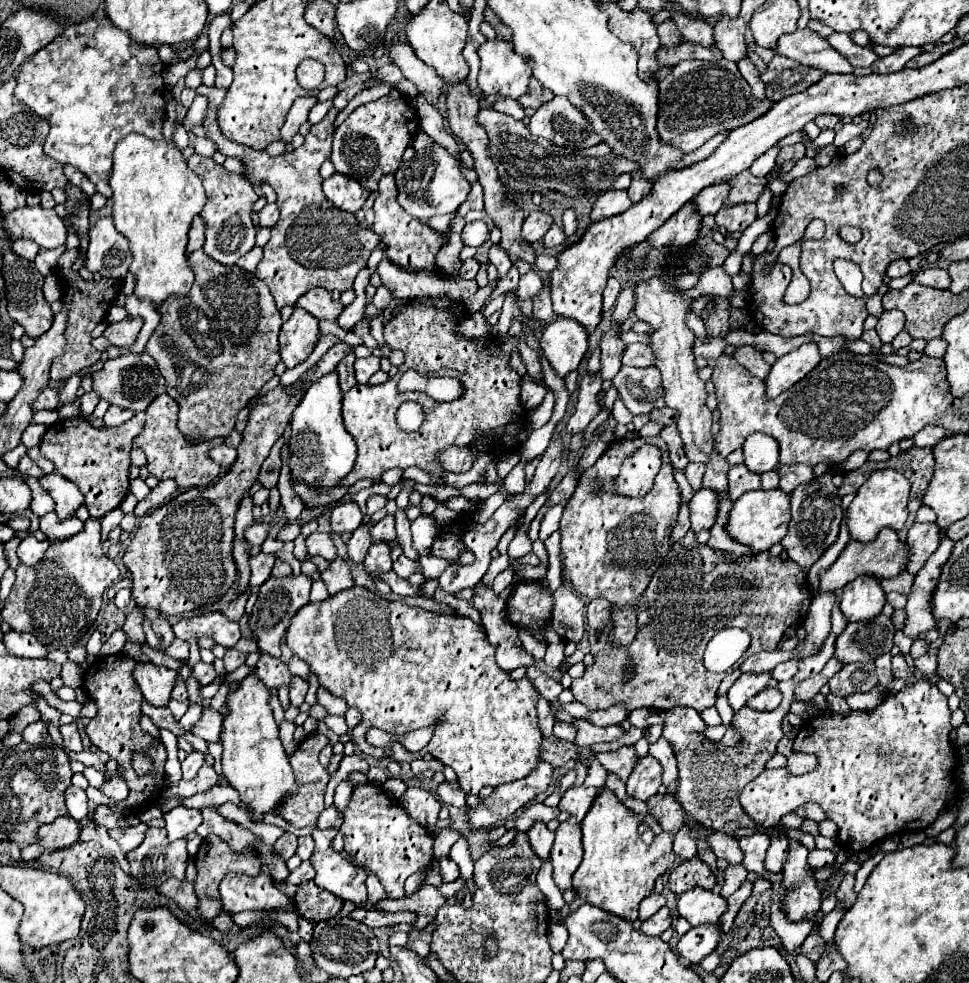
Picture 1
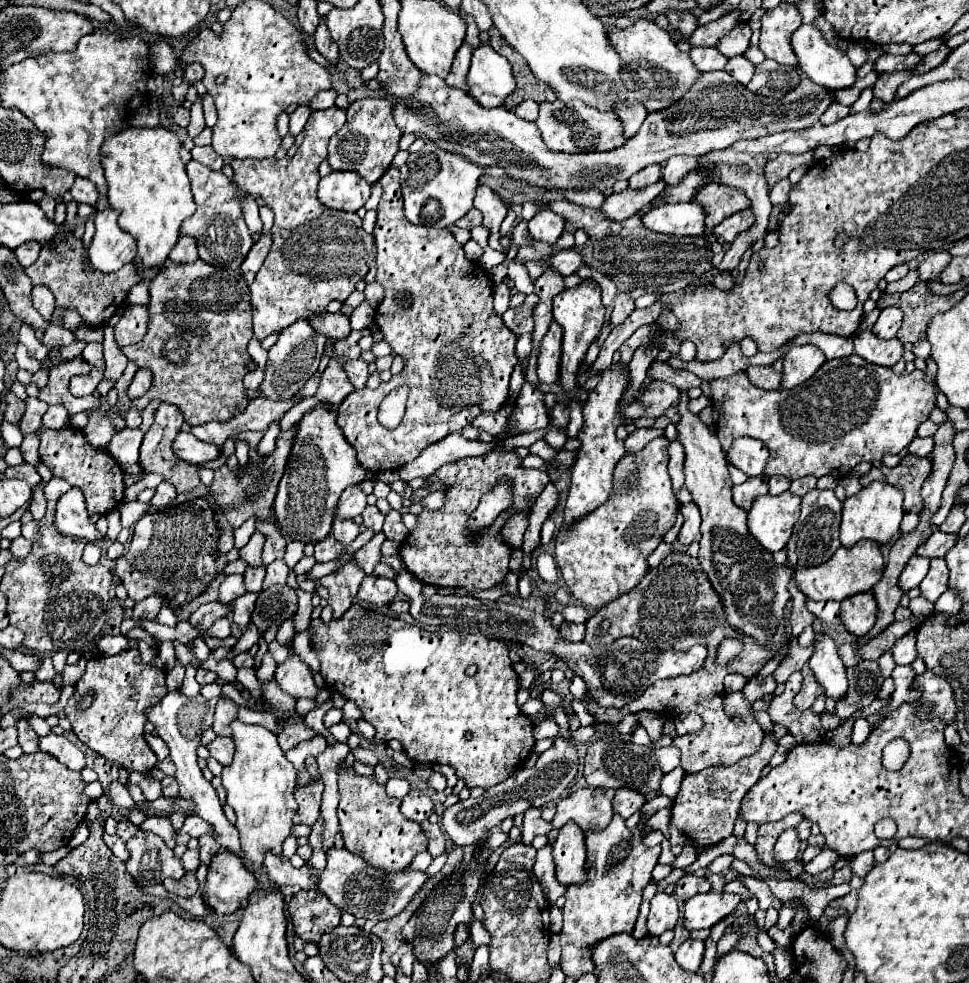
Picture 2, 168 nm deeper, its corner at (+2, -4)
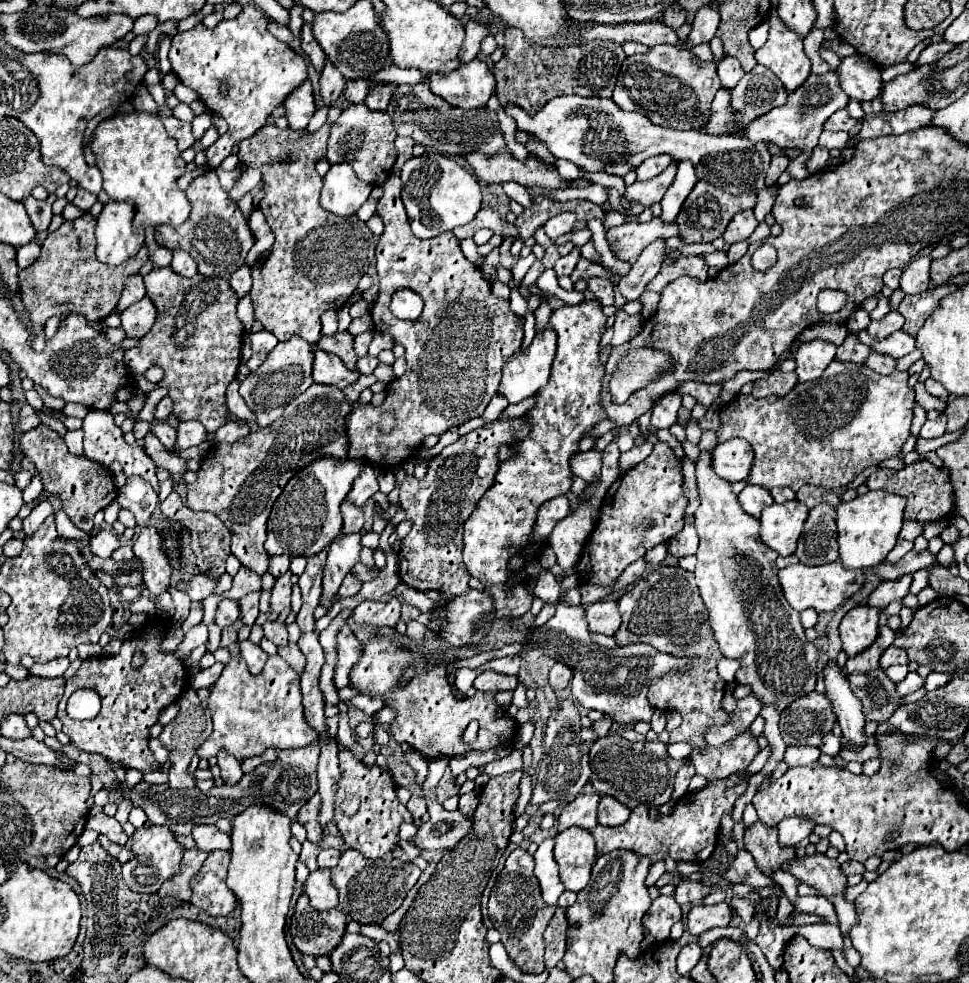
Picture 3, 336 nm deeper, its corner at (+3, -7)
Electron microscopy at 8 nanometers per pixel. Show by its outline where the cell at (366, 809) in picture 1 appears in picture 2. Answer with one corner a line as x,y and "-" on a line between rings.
343,762
339,764
339,792
341,792
341,802
339,802
339,824
341,824
341,834
345,842
345,850
361,856
369,866
379,868
383,872
403,872
417,854
427,850
427,836
423,834
421,826
417,822
407,820
399,812
401,800
389,798
385,794
385,788
375,782
375,776
357,776
353,768
345,768

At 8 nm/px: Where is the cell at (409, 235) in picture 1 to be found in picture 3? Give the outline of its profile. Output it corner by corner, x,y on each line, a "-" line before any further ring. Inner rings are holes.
390,175
390,179
382,187
384,187
384,195
378,201
378,209
376,209
376,215
384,221
384,233
380,237
380,243
376,245
376,269
380,277
380,293
372,307
372,321
376,331
388,333
394,337
396,343
404,345
406,349
404,357
408,361
408,369
402,377
394,379
386,387
388,395
380,409
374,409
372,405
358,405
358,403
354,405
354,411
348,417
348,439
352,439
352,447
348,451
350,457
354,459
366,459
370,463
382,465
384,469
392,469
404,463
408,457
412,457
412,453
420,447
426,435
442,435
448,429
458,427
464,421
480,417
484,413
492,395
498,391
504,361
512,353
516,353
522,345
524,329
520,317
512,313
510,303
502,297
492,295
490,283
482,277
480,269
474,267
464,257
464,253
460,251
460,241
452,233
444,233
428,241
422,241
412,233
400,199
400,177
-
404,287
424,297
426,305
416,321
402,321
394,317
390,311
392,295
-
384,411
392,411
396,417
396,425
388,435
380,431
380,415

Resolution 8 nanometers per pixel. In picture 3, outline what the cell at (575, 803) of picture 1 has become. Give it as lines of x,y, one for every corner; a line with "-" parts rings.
590,793
590,795
576,795
572,803
568,803
558,819
558,831
564,831
568,827
582,827
582,829
592,829
596,827
596,807
598,807
600,795

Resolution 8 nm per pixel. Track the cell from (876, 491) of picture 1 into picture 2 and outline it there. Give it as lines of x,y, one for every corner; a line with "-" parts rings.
873,482
855,496
843,502
843,520
841,520
841,544
845,548
853,548
861,538
875,540
877,544
887,544
891,538
899,534
899,524
903,518
903,492
885,482

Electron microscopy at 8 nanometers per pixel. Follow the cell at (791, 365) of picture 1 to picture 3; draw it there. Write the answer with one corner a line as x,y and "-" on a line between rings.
820,339
802,343
794,355
794,359
798,363
796,375
798,375
800,383
818,379
824,373
824,369
834,361
834,355
836,355
834,343
820,341

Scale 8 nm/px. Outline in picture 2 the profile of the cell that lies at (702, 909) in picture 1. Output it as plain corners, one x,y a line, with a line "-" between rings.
707,892
689,898
683,906
683,924
687,930
711,928
725,916
729,916
743,898
737,894

